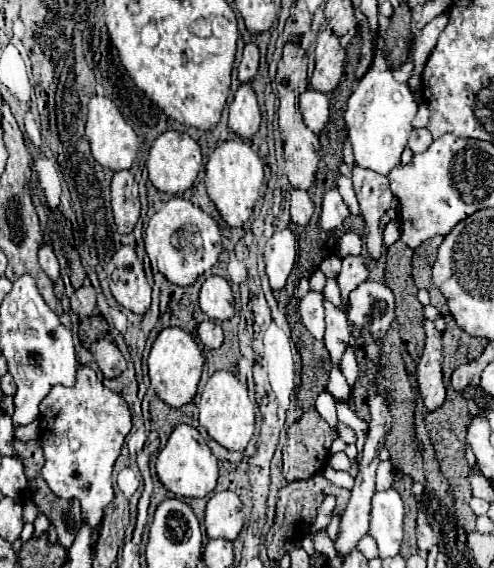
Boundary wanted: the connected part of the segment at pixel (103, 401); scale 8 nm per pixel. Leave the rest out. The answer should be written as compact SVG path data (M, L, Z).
M78 365L74 387L54 387L40 403L40 441L46 457L40 473L56 497L80 501L82 519L94 533L100 531L104 509L114 499L112 467L130 427L128 403L104 387L90 365Z

